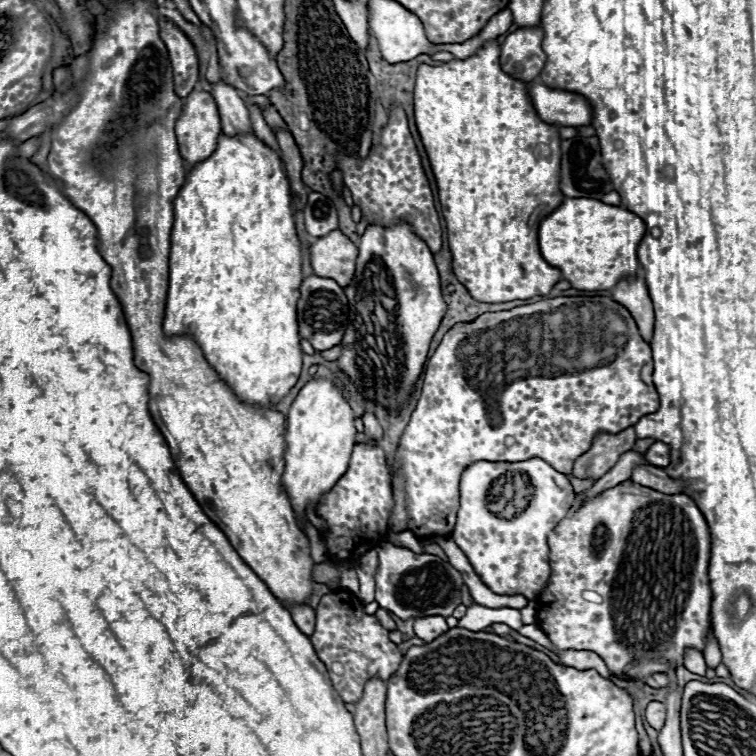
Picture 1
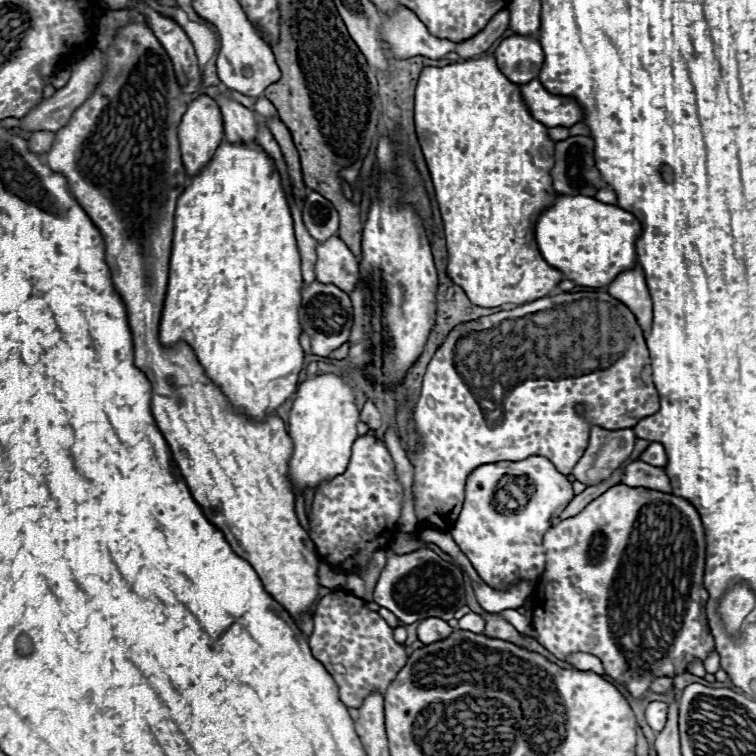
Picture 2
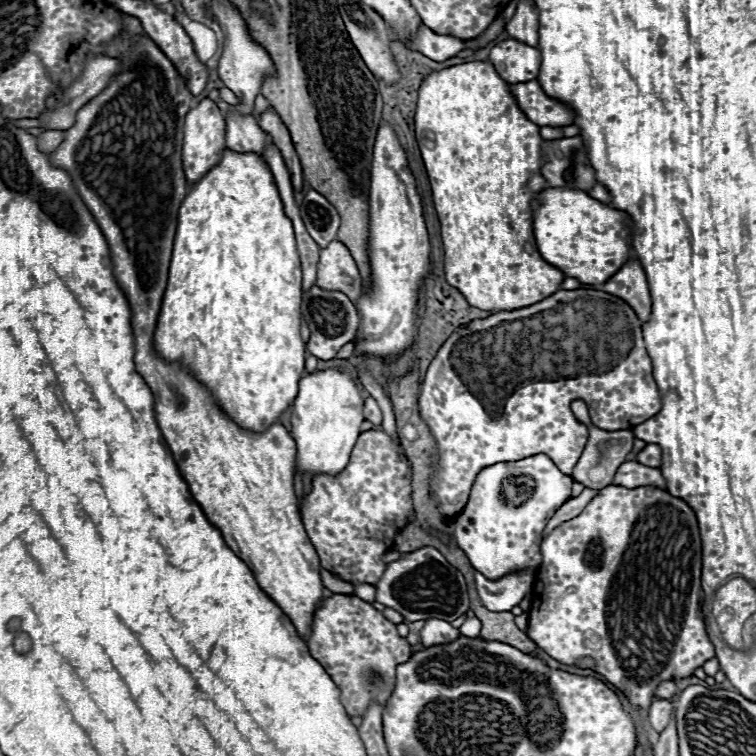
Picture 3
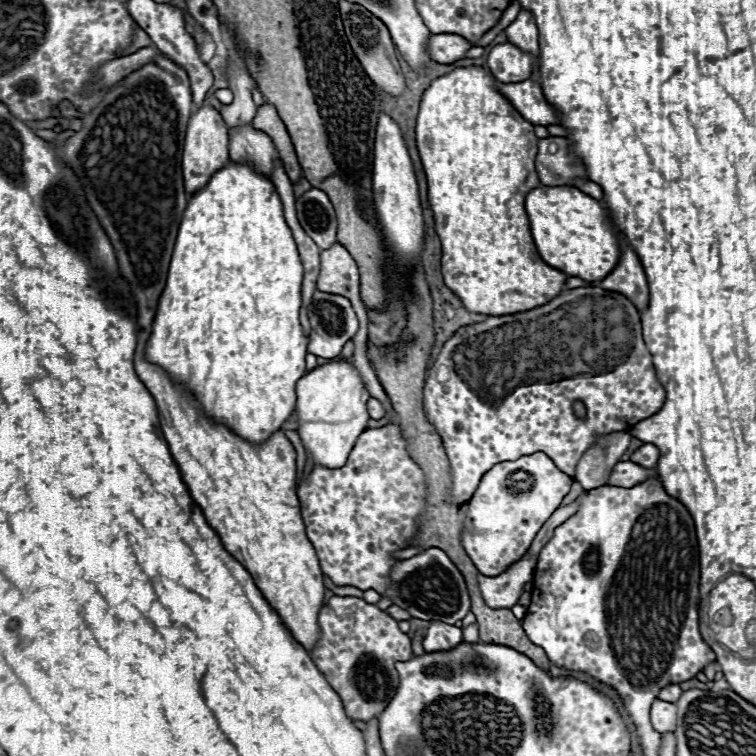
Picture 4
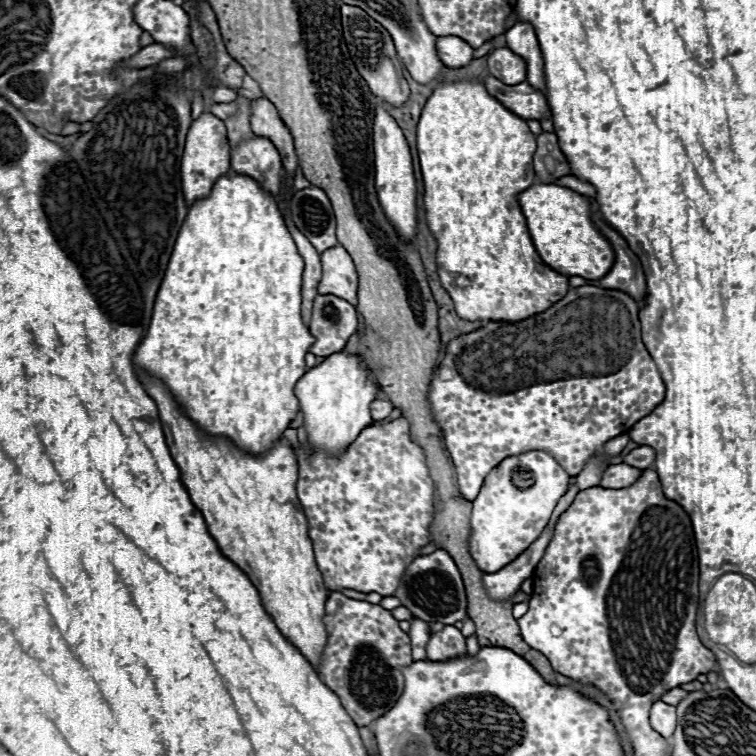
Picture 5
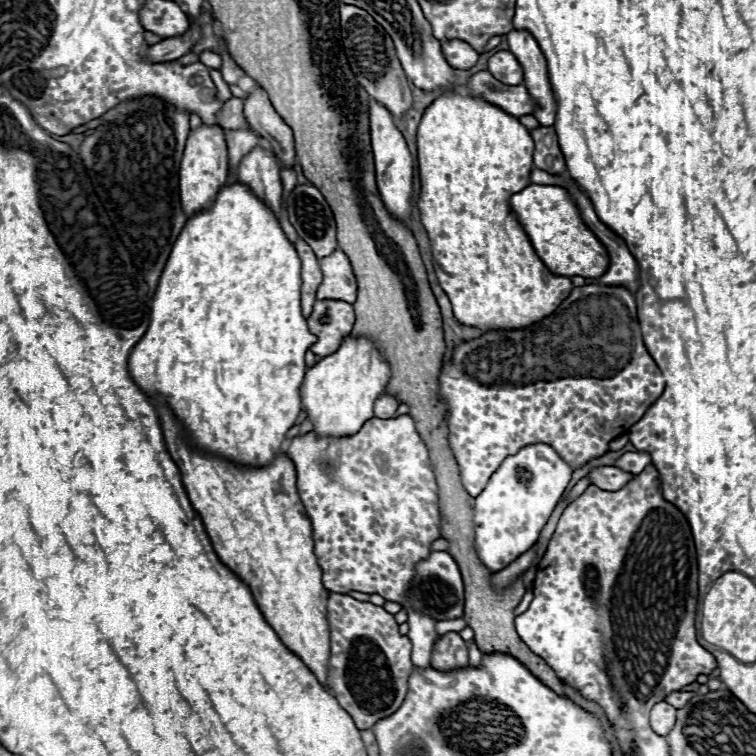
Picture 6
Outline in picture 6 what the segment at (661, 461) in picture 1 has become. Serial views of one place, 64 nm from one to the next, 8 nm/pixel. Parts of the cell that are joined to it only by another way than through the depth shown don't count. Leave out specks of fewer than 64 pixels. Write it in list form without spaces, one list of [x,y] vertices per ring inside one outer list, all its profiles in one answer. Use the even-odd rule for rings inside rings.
[[[626,452],[616,462],[616,466],[622,466],[622,470],[630,470],[632,474],[640,474],[650,464],[652,458],[648,452]]]

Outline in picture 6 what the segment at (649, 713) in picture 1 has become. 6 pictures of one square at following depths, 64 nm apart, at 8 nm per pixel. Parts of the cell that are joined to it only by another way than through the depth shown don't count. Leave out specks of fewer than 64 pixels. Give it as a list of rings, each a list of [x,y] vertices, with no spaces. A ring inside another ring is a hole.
[[[658,702],[652,710],[650,710],[650,724],[652,730],[660,736],[668,736],[670,730],[674,728],[676,722],[676,708],[666,704],[666,702]]]

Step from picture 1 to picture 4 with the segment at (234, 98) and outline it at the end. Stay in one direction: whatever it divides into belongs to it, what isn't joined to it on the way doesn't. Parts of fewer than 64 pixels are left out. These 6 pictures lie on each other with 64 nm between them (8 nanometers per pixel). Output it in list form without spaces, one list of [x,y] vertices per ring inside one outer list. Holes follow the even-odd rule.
[[[244,124],[230,130],[230,158],[234,162],[254,162],[262,174],[270,178],[274,160],[276,160],[276,148],[268,134],[256,130],[252,124]]]

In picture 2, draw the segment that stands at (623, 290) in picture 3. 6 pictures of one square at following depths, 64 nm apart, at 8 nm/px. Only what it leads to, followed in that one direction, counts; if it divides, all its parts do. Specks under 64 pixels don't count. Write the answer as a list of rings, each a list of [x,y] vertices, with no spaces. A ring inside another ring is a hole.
[[[640,266],[618,274],[618,278],[608,286],[608,294],[632,310],[632,314],[636,316],[644,334],[650,330],[650,326],[652,326],[652,300],[650,300],[644,272]]]

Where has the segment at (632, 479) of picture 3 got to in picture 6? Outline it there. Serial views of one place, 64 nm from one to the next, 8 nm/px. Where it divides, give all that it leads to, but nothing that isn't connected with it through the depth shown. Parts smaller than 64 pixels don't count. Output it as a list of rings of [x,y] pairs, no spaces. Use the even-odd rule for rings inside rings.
[[[602,466],[590,472],[592,484],[602,490],[620,490],[622,486],[626,486],[632,480],[632,476],[634,476],[632,472],[626,472],[618,466]]]

